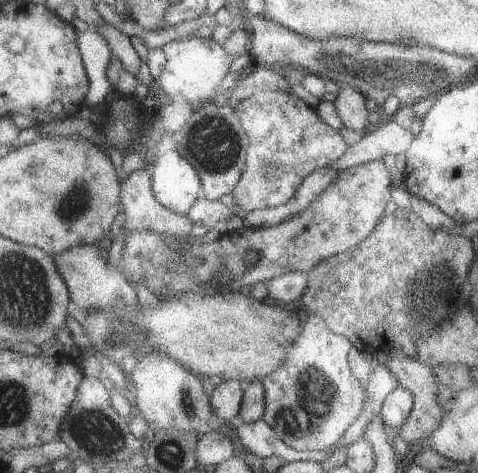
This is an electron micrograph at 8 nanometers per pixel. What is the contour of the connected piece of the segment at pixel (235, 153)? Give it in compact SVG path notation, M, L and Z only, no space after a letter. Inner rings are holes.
M212 102L195 110L183 126L161 142L163 149L180 151L196 167L202 181L202 197L209 200L219 200L236 189L246 168L249 146L249 136L234 108L214 105Z

